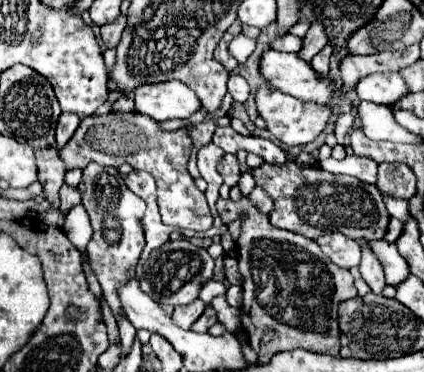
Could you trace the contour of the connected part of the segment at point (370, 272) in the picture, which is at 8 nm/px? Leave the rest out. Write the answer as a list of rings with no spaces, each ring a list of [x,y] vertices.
[[[363,246],[363,258],[361,258],[359,270],[361,270],[363,280],[369,284],[371,292],[381,294],[381,290],[387,286],[385,276],[383,276],[383,266],[379,264],[377,256],[375,256],[367,246]]]

